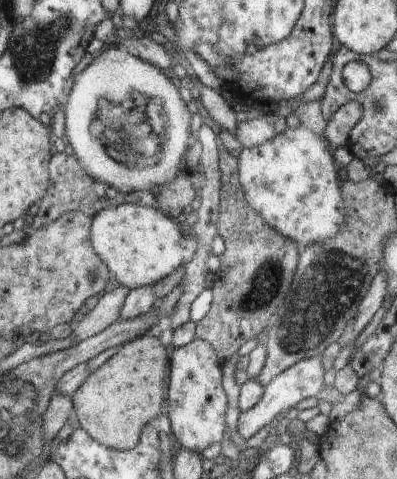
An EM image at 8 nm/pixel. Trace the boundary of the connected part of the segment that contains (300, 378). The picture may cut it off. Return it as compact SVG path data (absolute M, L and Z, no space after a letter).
M321 355L312 358L305 358L304 361L297 362L292 368L285 370L284 373L278 374L276 378L264 389L260 400L246 412L241 412L238 419L238 434L248 440L254 436L259 430L270 424L274 417L278 414L288 411L290 408L296 407L298 402L302 402L305 398L316 396L322 386L324 386L324 373L322 367Z

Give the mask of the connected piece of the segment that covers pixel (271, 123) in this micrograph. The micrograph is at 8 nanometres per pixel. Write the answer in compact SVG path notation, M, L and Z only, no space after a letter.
M262 115L237 124L236 135L242 148L254 148L286 130L286 120L278 115Z

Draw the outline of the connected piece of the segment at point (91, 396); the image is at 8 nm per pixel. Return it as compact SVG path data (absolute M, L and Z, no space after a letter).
M143 335L117 348L114 356L94 370L86 382L71 396L81 428L89 431L94 439L102 443L102 446L121 451L132 450L141 441L142 428L150 424L150 420L158 418L160 412L164 412L162 402L164 402L166 364L168 364L168 356L164 346L158 342L158 337Z

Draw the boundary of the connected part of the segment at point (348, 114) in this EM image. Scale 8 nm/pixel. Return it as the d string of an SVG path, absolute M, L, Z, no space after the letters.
M355 100L343 104L327 120L327 126L324 137L330 141L335 149L346 147L352 132L352 129L362 116L362 106Z

